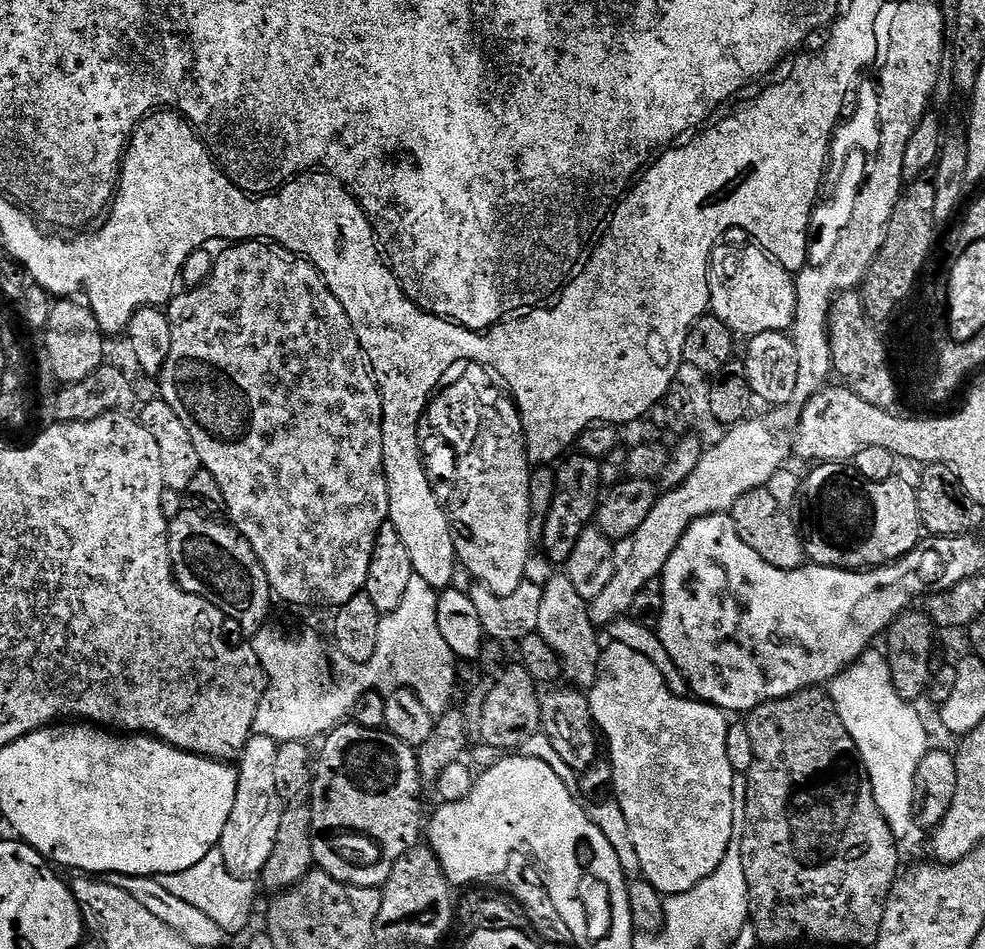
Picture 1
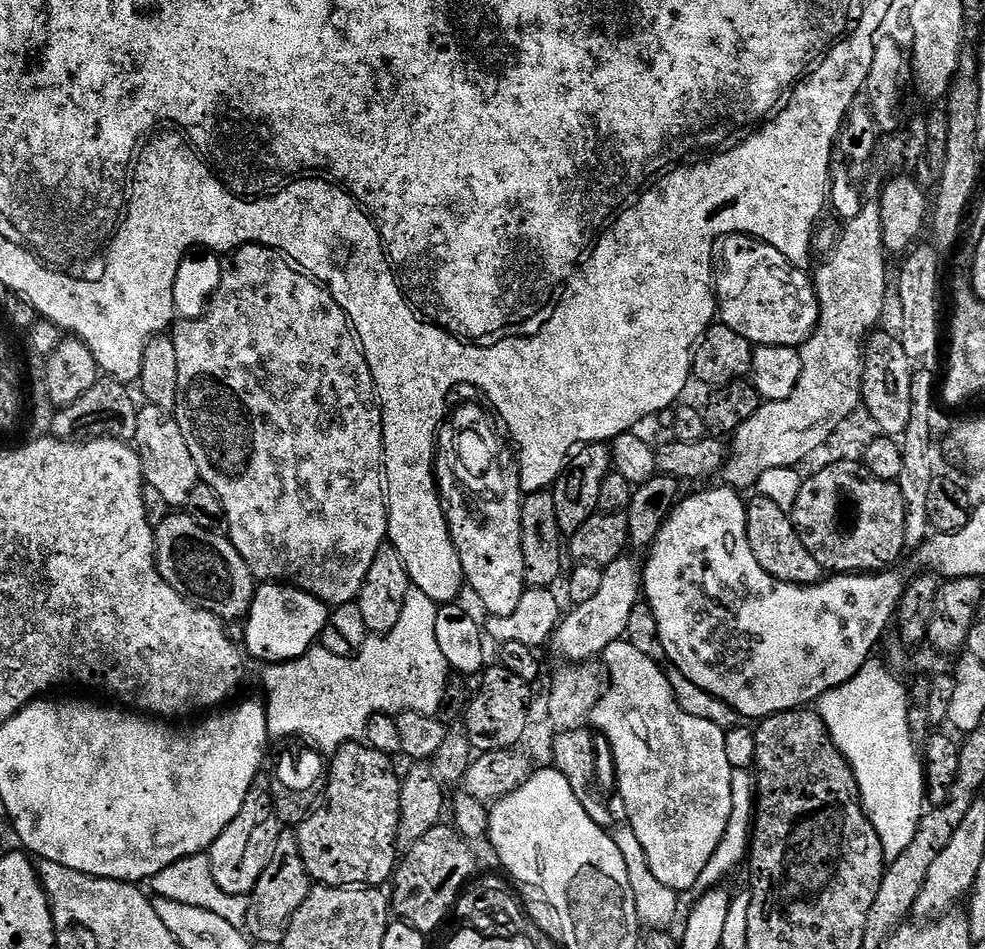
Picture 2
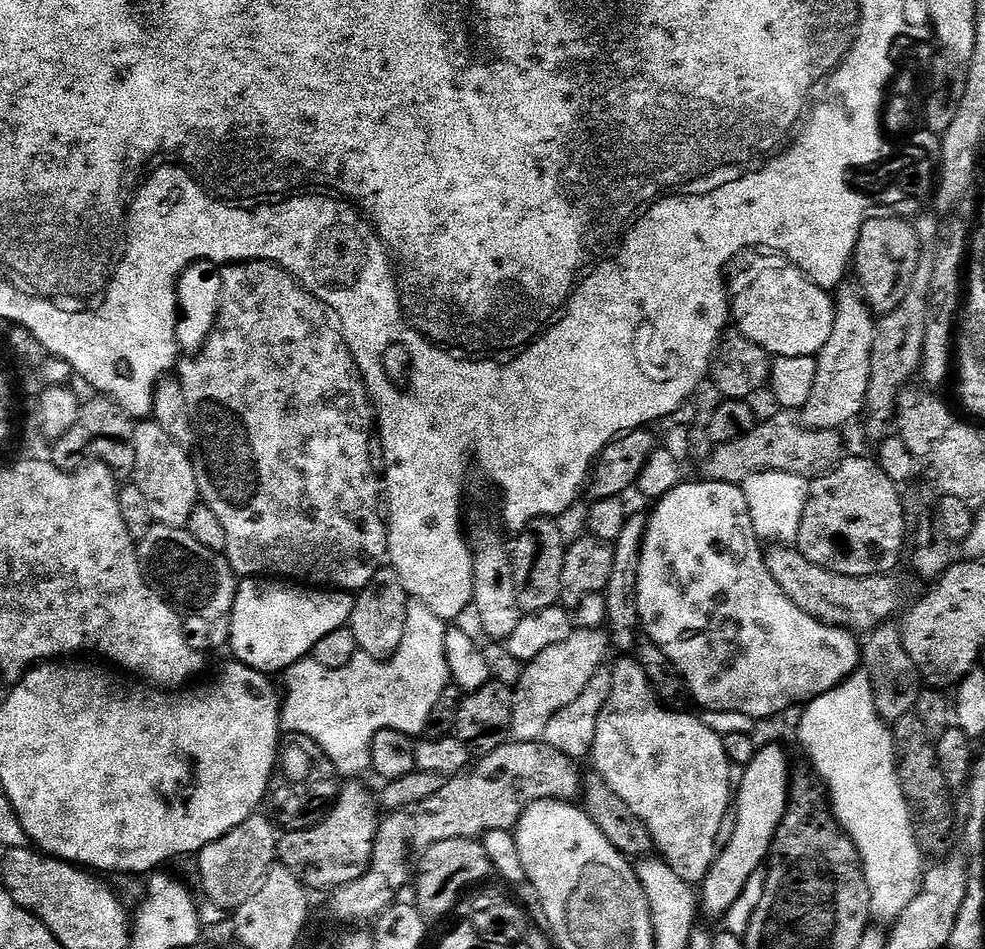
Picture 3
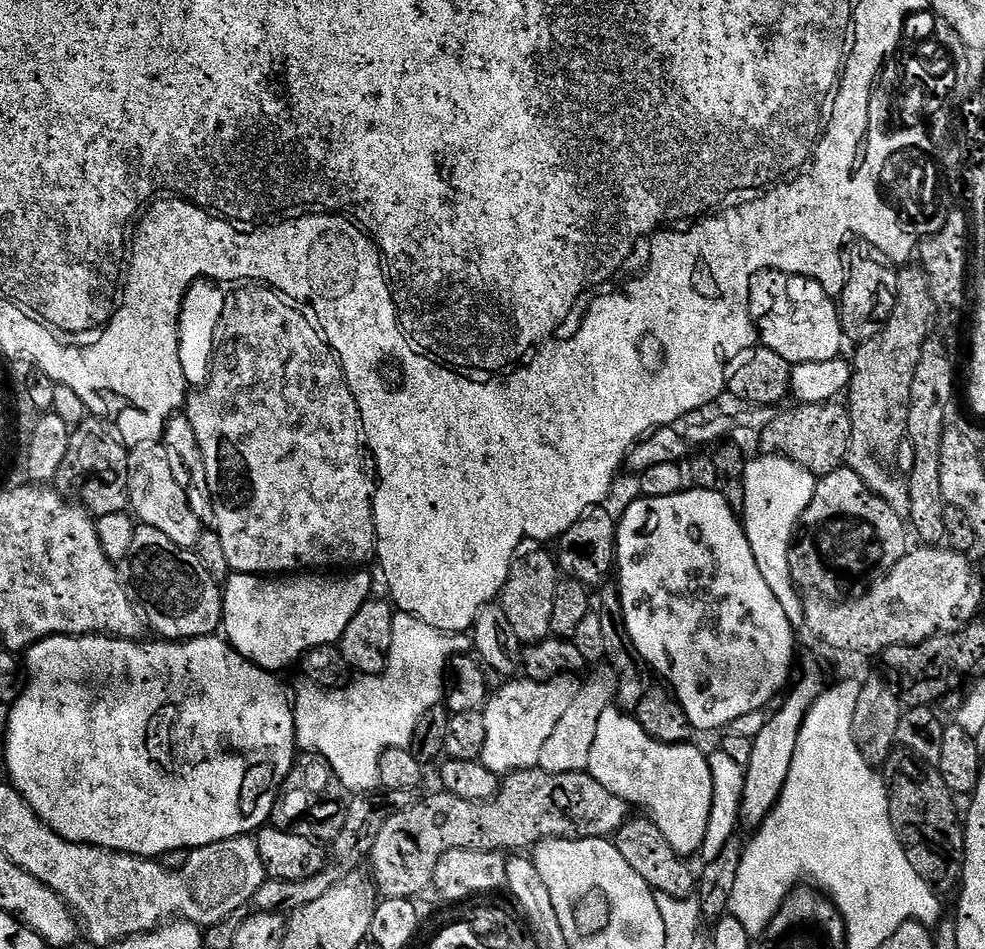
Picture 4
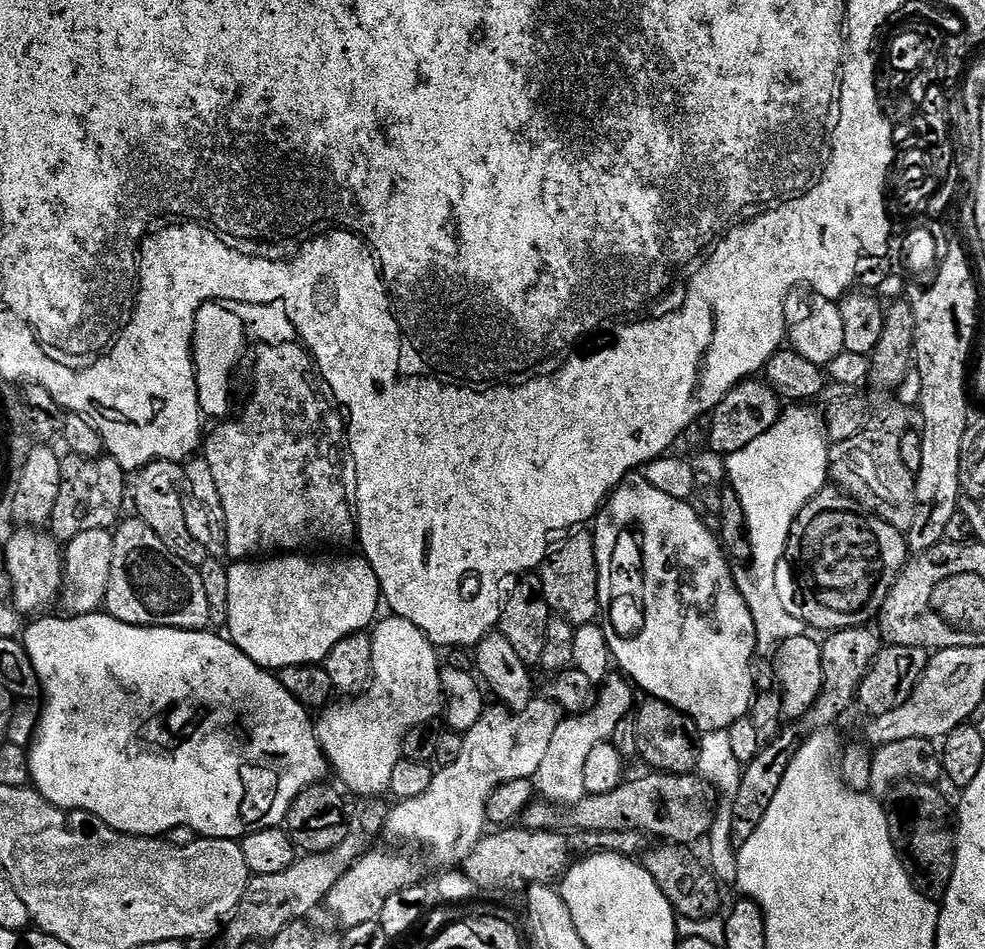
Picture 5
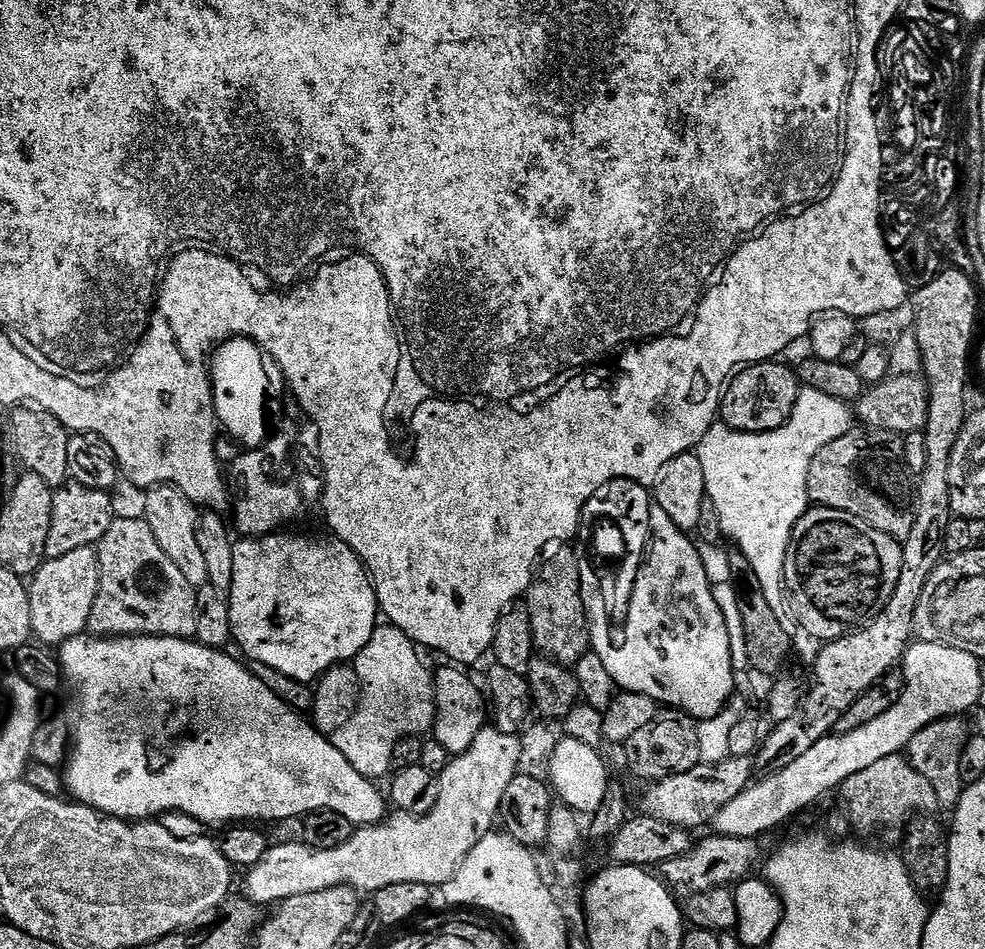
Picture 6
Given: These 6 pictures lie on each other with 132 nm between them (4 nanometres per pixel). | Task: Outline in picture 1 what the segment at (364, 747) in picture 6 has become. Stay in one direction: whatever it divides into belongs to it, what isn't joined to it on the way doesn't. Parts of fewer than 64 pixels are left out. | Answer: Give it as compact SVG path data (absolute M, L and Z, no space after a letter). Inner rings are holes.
M415 574L410 578L410 587L398 610L381 619L374 658L365 664L355 664L345 656L336 658L331 664L323 638L312 628L283 636L272 627L261 628L250 640L250 647L258 654L258 662L262 662L262 670L268 678L268 689L252 727L255 735L274 738L279 745L295 740L312 742L315 736L323 738L355 713L360 707L361 696L384 688L408 688L416 692L418 698L426 702L426 710L437 718L453 707L452 695L458 692L458 661L450 646L446 646L442 630L438 630L437 589Z

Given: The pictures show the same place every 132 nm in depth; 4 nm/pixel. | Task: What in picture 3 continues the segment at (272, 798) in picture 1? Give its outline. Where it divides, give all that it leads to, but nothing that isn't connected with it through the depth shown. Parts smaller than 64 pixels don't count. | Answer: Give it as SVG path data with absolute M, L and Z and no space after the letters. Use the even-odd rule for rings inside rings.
M257 814L230 830L221 840L210 842L198 854L200 884L204 887L207 903L225 910L235 910L260 889L268 871L278 860L278 828L267 815Z

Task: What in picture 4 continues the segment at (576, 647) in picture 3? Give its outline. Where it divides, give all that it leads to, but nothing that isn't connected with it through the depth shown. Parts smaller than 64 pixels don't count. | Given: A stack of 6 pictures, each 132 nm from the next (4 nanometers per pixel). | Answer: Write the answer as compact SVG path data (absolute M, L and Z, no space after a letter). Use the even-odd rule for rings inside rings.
M571 675L555 676L552 680L530 680L512 678L500 689L491 693L490 699L483 705L485 720L485 745L482 746L479 761L497 774L517 772L539 765L542 746L546 746L554 726L566 714L570 702L574 702L577 681Z

